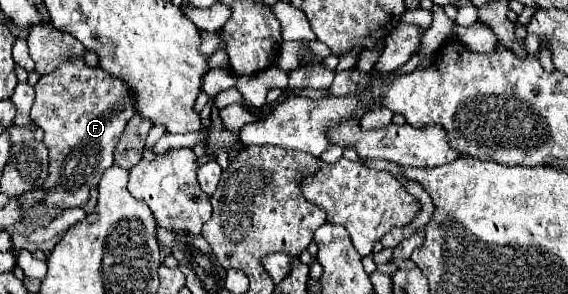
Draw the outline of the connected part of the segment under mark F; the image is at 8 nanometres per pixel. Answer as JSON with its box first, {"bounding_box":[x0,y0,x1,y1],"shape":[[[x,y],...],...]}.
{"bounding_box":[31,58,135,210],"shape":[[[83,58],[63,62],[55,72],[41,76],[41,80],[35,84],[35,92],[37,96],[31,108],[31,120],[35,120],[45,130],[43,142],[49,148],[49,176],[41,186],[45,194],[41,206],[57,206],[61,210],[83,206],[89,200],[91,186],[97,186],[101,174],[113,164],[113,150],[119,142],[119,136],[127,120],[135,116],[131,92],[121,80],[111,78],[101,68],[85,66]]]}

